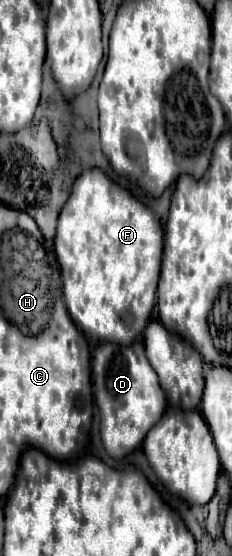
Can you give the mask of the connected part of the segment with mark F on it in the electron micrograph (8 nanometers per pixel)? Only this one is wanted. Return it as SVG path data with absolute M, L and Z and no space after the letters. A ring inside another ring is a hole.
M91 168L77 176L71 194L59 214L55 236L55 255L63 276L63 300L65 306L83 334L91 334L99 340L131 344L143 334L149 322L157 296L157 278L163 252L163 228L137 196L113 182L103 170ZM131 312L135 322L131 328L123 324L123 314Z

